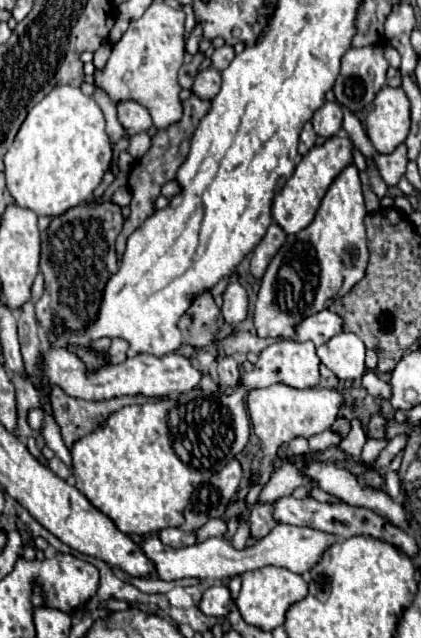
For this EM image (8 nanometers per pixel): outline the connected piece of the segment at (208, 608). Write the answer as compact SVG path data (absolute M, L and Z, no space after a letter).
M220 584L220 586L212 586L204 592L198 608L206 614L206 616L226 616L234 606L234 600L230 596L228 586Z

